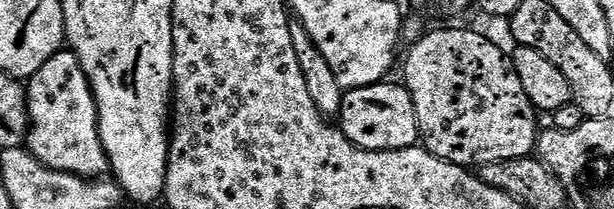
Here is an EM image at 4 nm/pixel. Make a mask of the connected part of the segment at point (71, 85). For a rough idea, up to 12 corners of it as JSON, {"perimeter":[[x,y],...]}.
{"perimeter":[[74,51],[26,88],[25,146],[54,171],[104,178],[99,110]]}

